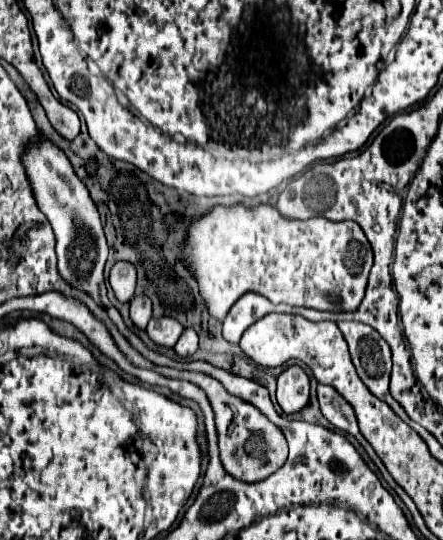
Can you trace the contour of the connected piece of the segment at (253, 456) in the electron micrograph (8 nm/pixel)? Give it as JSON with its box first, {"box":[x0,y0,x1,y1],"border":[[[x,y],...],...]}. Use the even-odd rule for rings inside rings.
{"box":[155,367,287,483],"border":[[[169,367],[155,369],[157,373],[163,373],[171,379],[187,379],[189,383],[199,385],[211,403],[211,409],[215,413],[215,425],[217,425],[217,439],[219,439],[219,457],[223,463],[223,469],[233,475],[237,481],[255,483],[267,479],[271,473],[275,473],[283,463],[287,461],[287,441],[279,427],[275,427],[261,411],[257,411],[253,405],[229,395],[223,385],[203,373],[191,373],[191,371],[177,371]]]}

